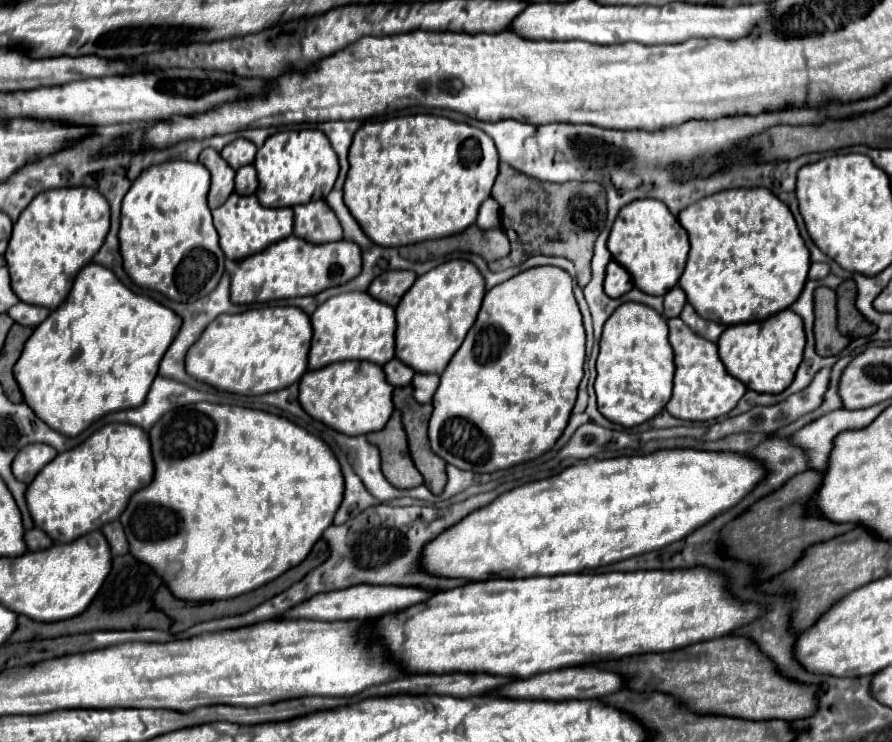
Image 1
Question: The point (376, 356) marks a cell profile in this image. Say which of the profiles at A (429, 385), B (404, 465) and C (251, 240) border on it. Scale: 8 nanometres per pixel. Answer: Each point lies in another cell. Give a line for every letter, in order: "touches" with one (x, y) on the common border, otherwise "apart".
A: apart
B: apart
C: apart

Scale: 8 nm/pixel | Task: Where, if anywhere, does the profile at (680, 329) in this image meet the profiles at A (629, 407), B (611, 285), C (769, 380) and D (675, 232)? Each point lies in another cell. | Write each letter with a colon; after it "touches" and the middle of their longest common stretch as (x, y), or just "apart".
A: touches (673, 363)
B: apart
C: touches (727, 370)
D: apart

